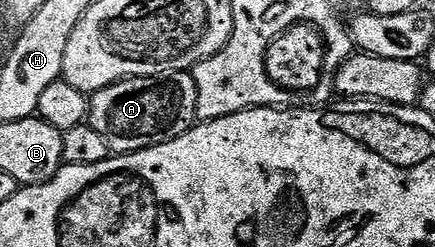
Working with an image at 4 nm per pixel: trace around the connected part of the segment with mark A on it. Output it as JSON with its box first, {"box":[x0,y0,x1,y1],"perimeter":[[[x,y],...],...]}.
{"box":[87,72,197,154],"perimeter":[[[190,72],[173,73],[162,77],[126,77],[124,81],[115,81],[101,91],[90,94],[87,121],[105,139],[112,154],[136,153],[161,143],[169,143],[185,135],[196,124],[197,87]]]}

